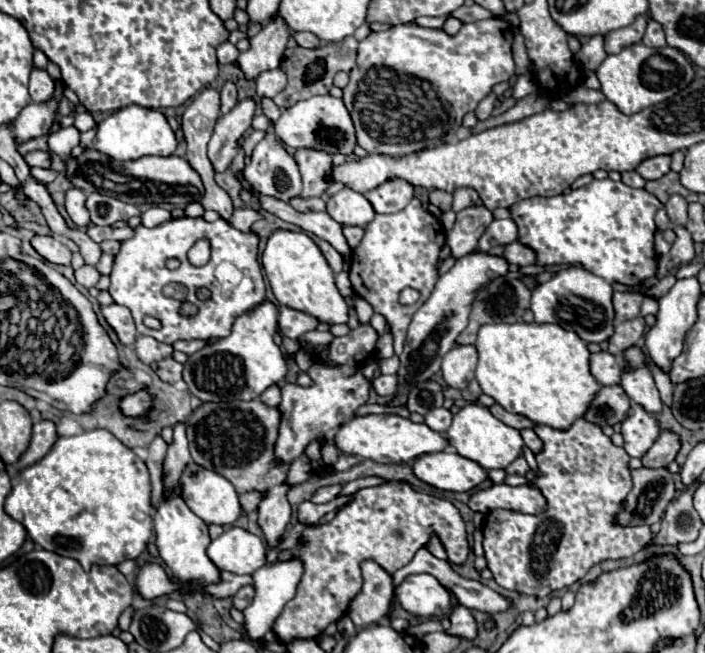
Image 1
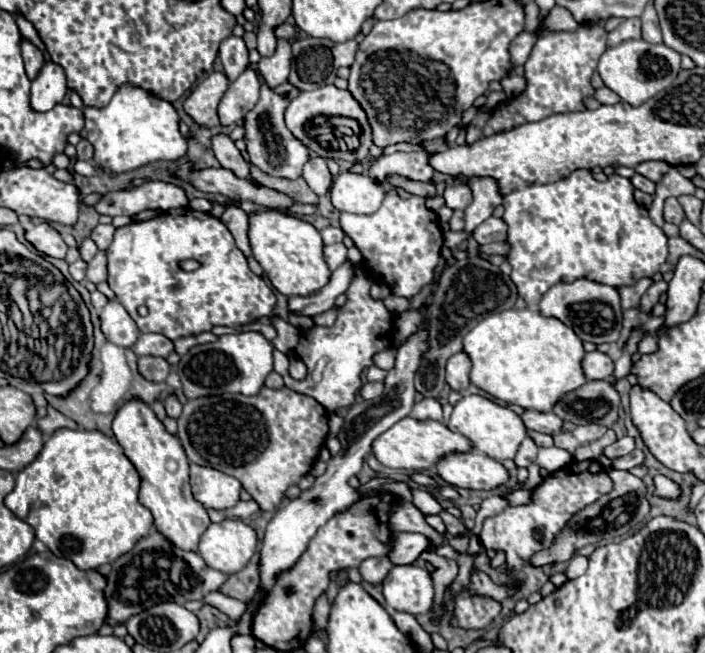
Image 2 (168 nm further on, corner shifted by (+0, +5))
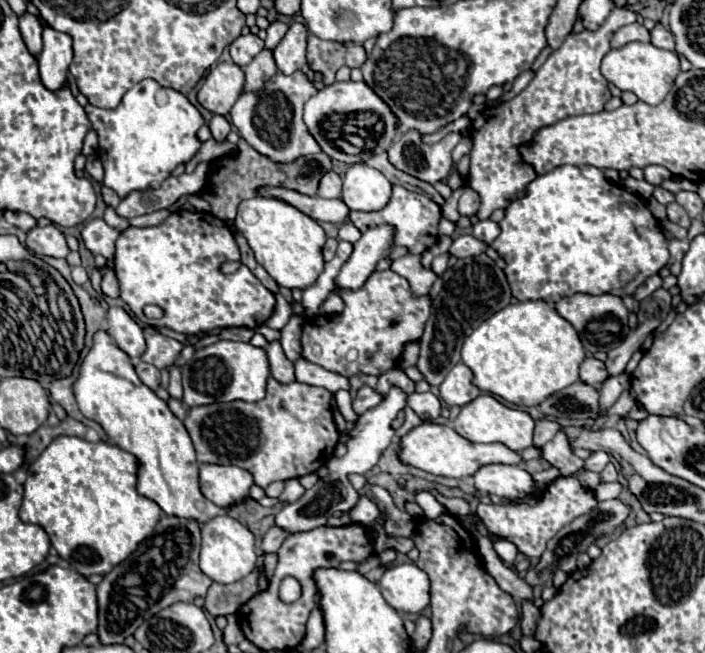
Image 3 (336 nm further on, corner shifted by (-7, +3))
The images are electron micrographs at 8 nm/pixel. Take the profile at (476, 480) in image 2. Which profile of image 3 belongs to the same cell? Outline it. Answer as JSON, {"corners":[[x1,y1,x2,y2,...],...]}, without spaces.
{"corners":[[486,464,472,474,472,482,480,494,506,498,522,498,534,488,534,480,524,468,508,464]]}

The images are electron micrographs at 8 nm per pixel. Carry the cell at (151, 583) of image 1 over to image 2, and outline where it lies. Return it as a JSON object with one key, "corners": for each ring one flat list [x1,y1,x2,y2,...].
{"corners":[[153,526,133,550,111,562,111,572,107,574,107,586,103,590,107,600,107,620,125,624,131,616,143,612,143,608,151,608,161,602,185,604,189,600,203,600,207,592,219,590,225,578,227,576,219,570,205,566,197,552,177,548]]}

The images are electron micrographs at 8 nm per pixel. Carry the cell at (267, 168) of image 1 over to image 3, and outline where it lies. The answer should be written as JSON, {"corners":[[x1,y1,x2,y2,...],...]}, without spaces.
{"corners":[[294,72,290,76,276,74,272,76,260,92,240,94,238,102,230,110,230,118,242,138,262,156,268,156,268,160,276,164,292,164,292,160,298,160,306,154,320,152,320,146,310,136,304,120,302,120,302,106,304,102,316,94,316,88,302,72]]}

